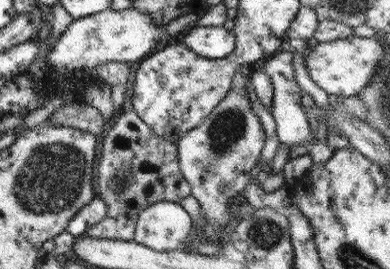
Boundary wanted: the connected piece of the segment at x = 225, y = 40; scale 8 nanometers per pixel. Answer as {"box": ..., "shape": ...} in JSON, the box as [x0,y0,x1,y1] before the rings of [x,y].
{"box":[180,25,234,61],"shape":[[[194,25],[182,34],[180,43],[206,61],[220,61],[234,48],[234,34],[222,25],[201,27]]]}

